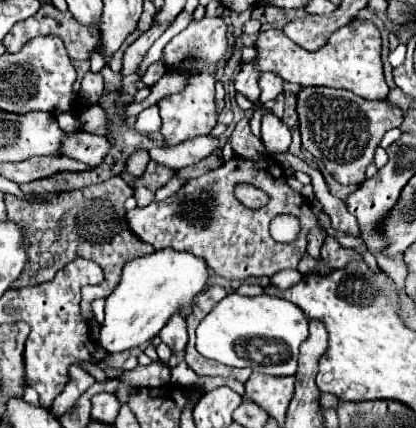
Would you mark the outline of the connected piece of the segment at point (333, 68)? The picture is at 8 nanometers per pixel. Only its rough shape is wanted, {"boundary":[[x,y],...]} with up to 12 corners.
{"boundary":[[339,27],[317,51],[281,29],[261,31],[259,57],[235,89],[259,101],[257,77],[385,99],[379,29]]}

